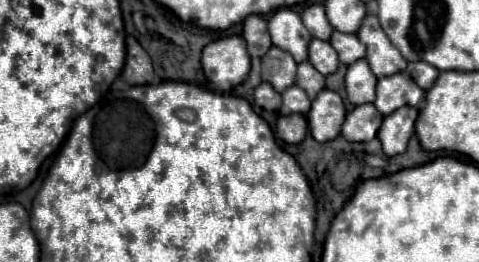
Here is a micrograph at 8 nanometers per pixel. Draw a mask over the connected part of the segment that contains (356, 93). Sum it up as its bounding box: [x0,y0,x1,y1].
[345,60,377,106]

